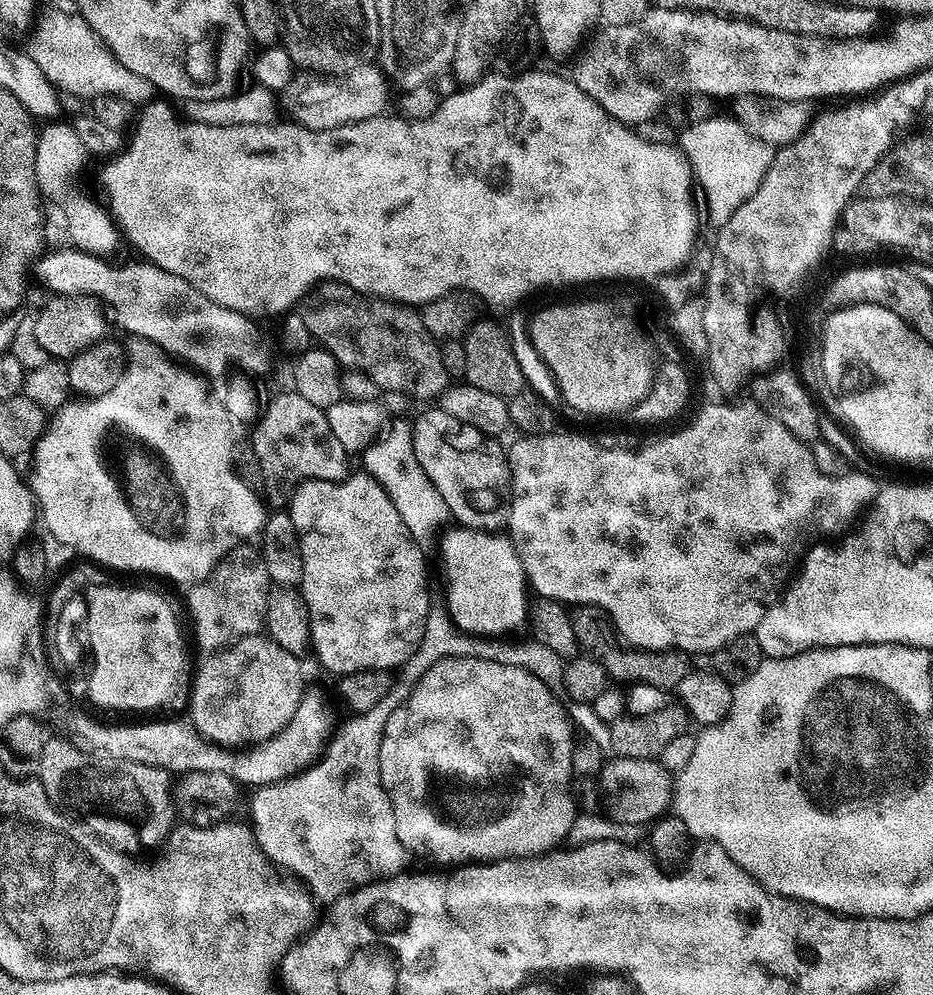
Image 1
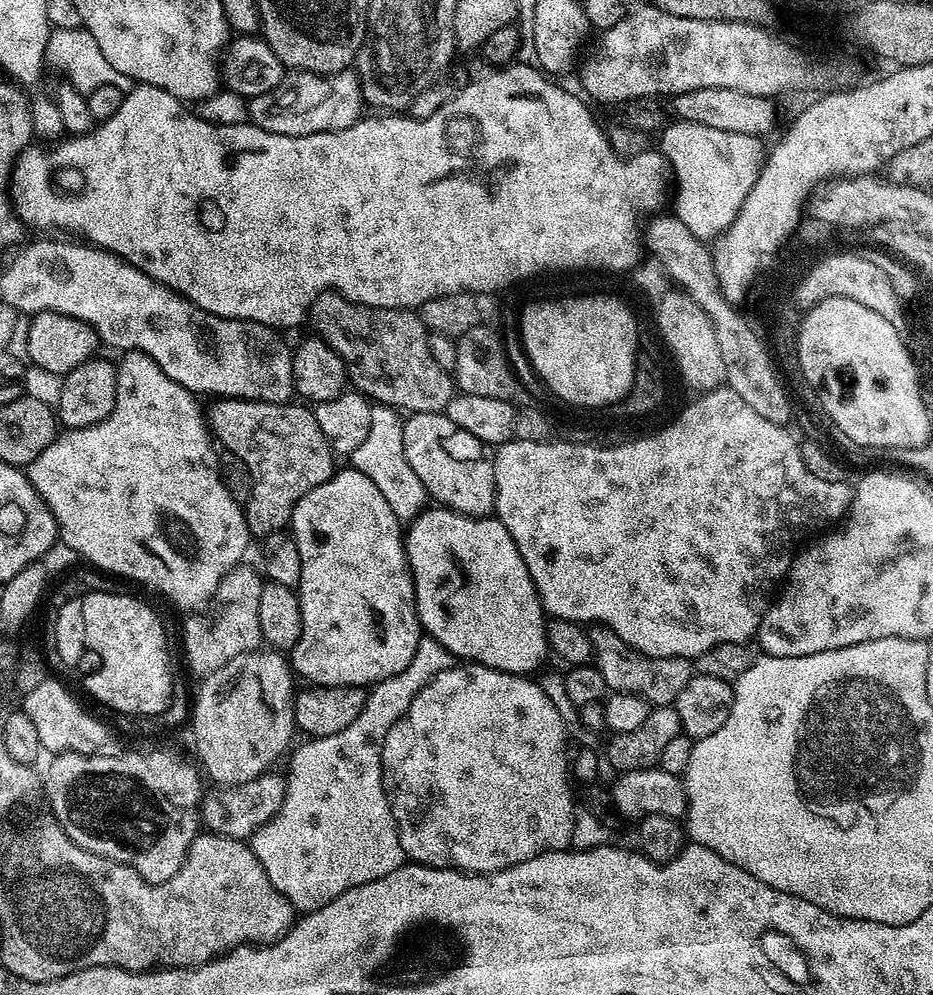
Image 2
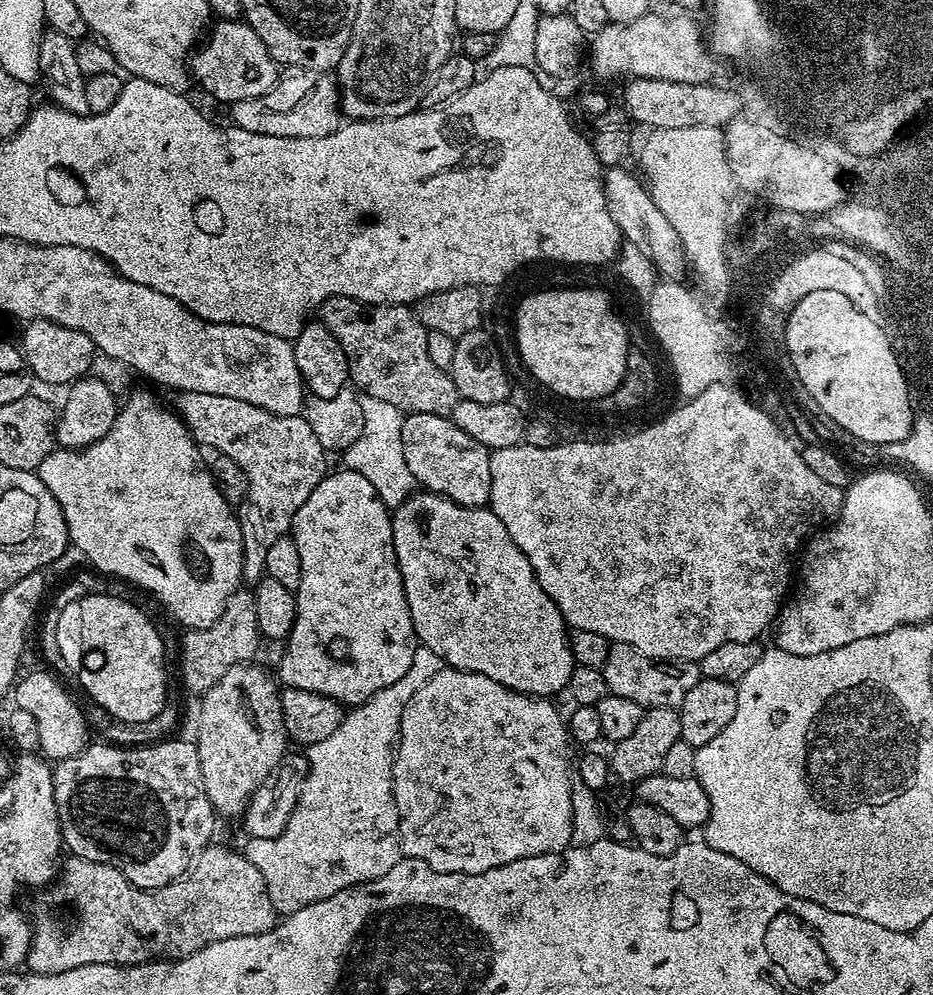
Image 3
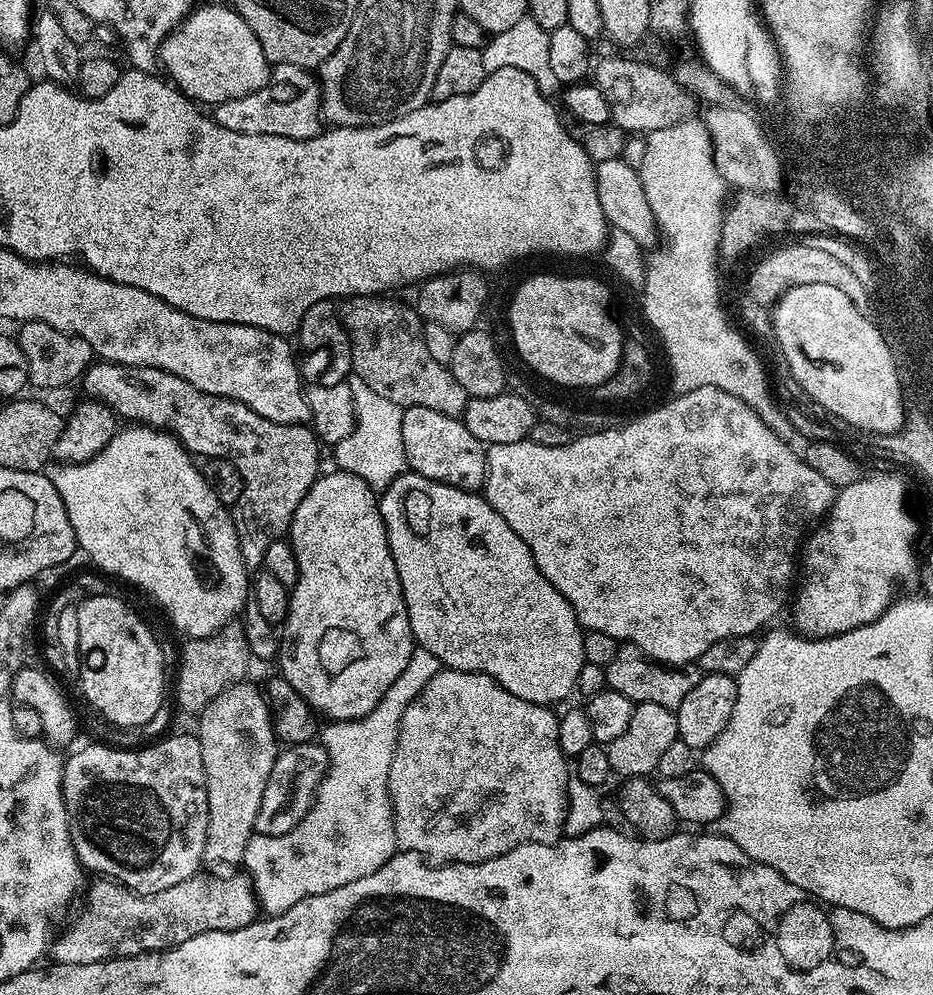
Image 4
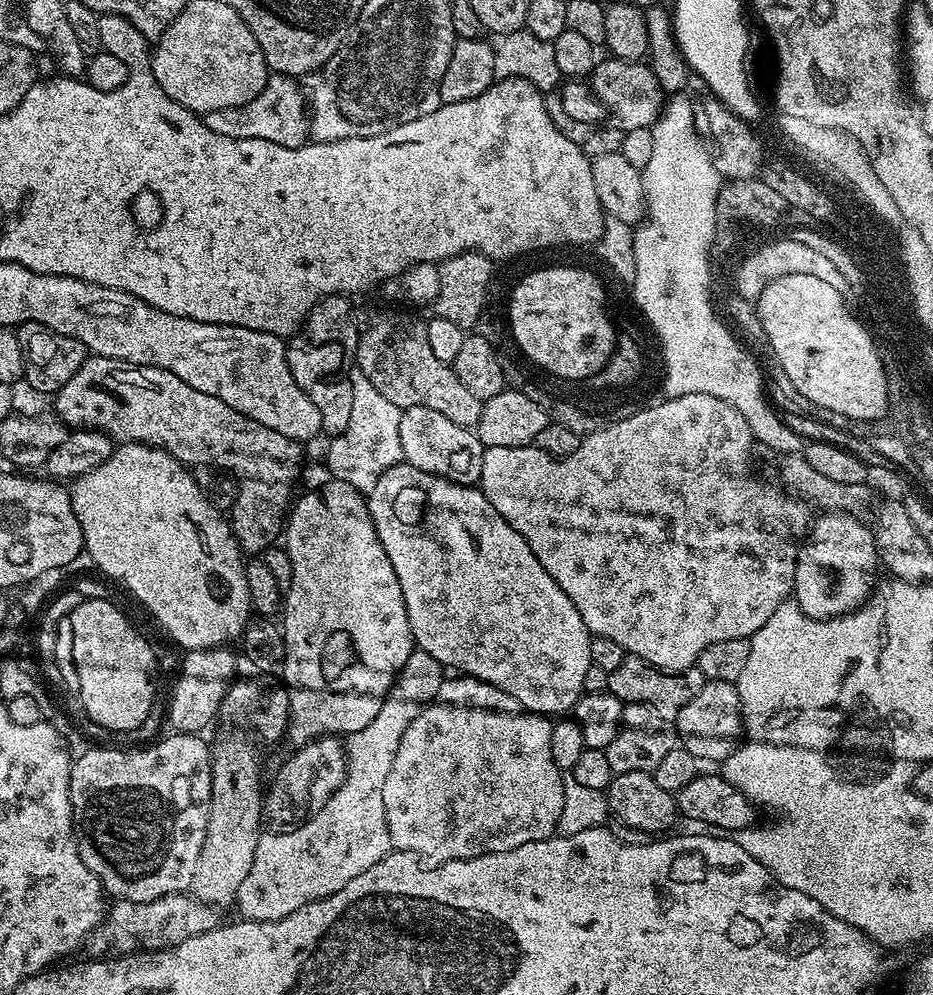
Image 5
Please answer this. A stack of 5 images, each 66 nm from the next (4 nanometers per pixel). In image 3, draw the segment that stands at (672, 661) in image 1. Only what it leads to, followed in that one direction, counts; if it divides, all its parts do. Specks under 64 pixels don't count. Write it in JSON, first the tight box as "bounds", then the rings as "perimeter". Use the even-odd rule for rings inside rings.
{"bounds":[602,642,702,710],"perimeter":[[[615,642],[608,645],[606,662],[602,671],[611,695],[630,698],[630,702],[638,702],[645,710],[649,708],[679,709],[686,694],[702,678],[697,661],[681,660],[676,663],[652,660],[646,654],[634,650],[634,646]]]}

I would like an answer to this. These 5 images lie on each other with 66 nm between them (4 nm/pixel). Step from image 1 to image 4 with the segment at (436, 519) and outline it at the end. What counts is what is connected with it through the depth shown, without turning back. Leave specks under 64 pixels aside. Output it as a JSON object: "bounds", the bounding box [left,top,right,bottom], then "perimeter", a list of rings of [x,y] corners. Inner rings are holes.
{"bounds":[334,375,408,490],"perimeter":[[[356,375],[348,377],[350,390],[354,394],[354,430],[342,442],[334,445],[336,452],[335,467],[342,472],[349,472],[366,481],[374,490],[389,488],[408,468],[406,450],[402,446],[402,414],[404,409],[399,404],[382,398],[382,394],[370,390],[366,382]]]}

